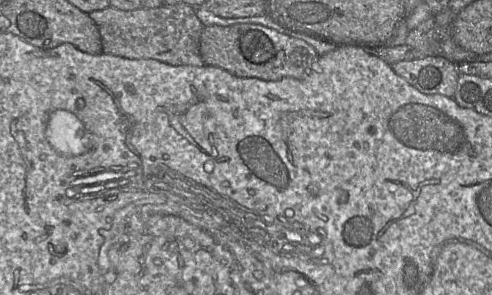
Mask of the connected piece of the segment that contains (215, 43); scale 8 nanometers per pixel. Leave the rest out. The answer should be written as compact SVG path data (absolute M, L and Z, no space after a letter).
M260 24L204 26L199 53L205 65L216 66L240 78L277 81L284 77L303 79L313 70L319 55L304 40L280 33Z

